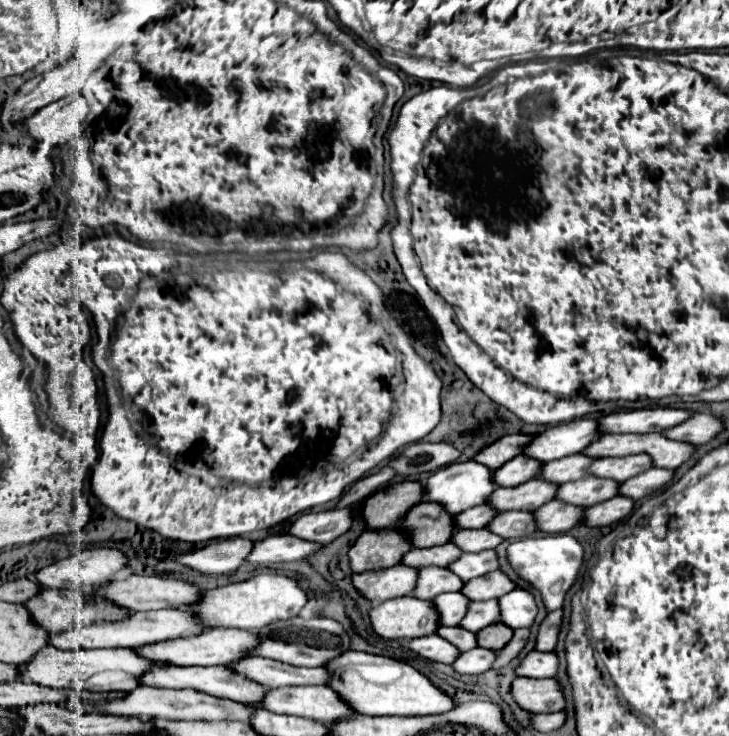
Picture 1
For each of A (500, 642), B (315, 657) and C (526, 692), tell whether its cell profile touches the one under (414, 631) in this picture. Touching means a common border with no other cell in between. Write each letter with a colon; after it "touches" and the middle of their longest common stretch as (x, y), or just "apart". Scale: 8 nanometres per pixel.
A: apart
B: apart
C: apart

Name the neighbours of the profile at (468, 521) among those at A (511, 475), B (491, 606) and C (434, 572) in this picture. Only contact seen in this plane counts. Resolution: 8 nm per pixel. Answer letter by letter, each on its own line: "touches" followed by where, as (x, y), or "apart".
A: apart
B: apart
C: apart

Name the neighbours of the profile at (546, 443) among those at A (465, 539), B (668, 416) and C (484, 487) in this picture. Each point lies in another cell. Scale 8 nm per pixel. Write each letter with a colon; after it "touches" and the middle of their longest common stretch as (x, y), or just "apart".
A: apart
B: touches (599, 427)
C: apart

